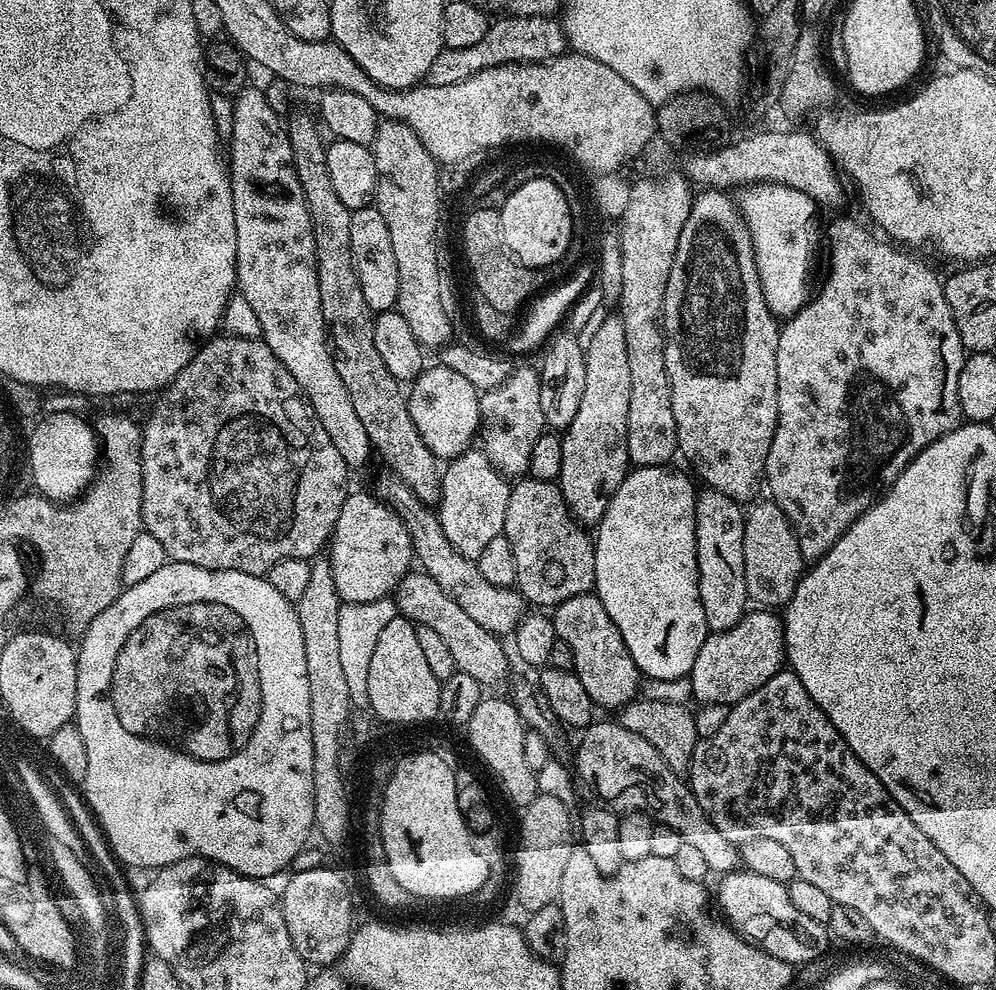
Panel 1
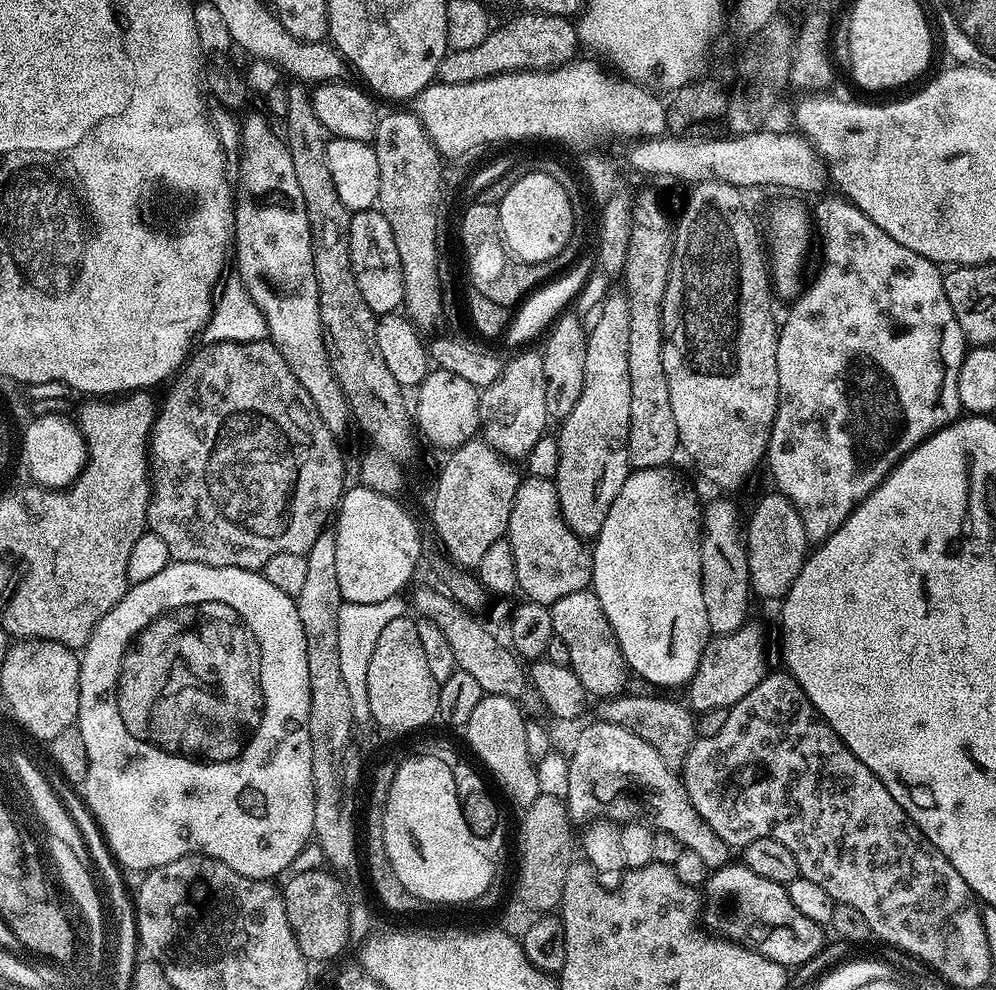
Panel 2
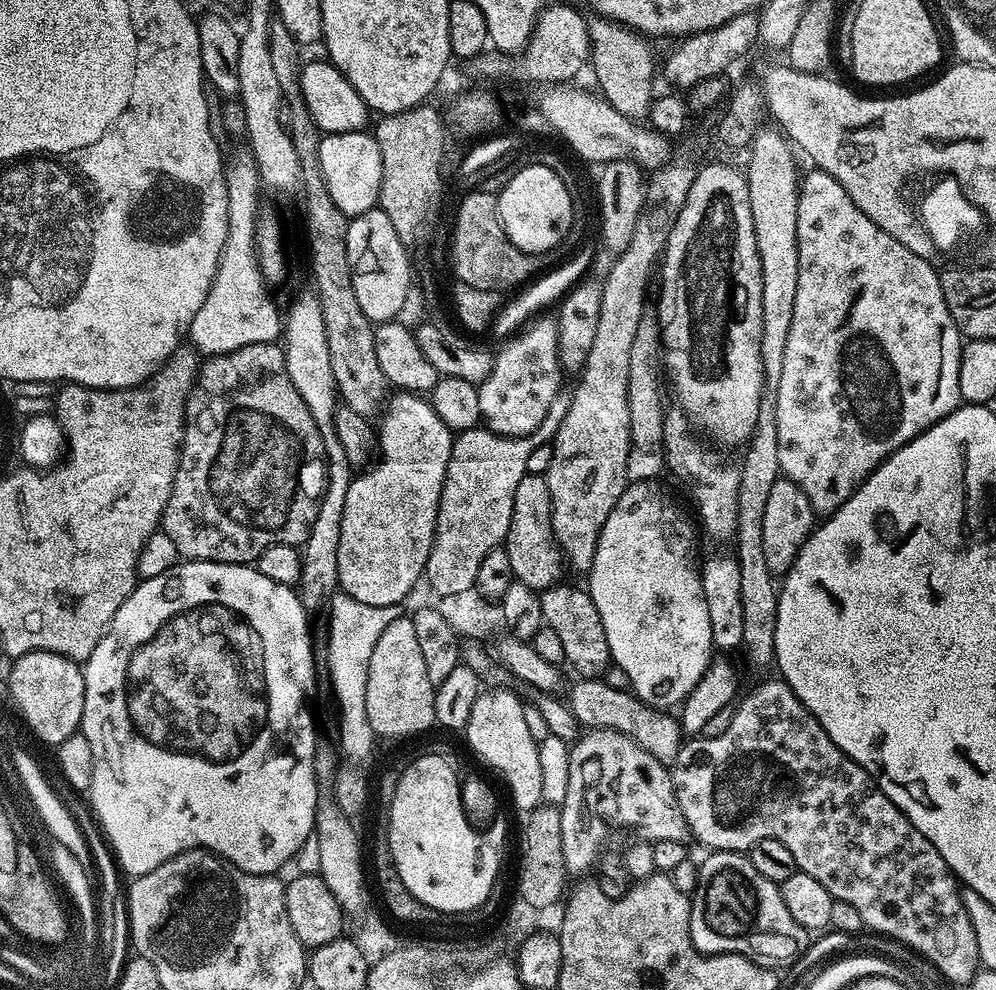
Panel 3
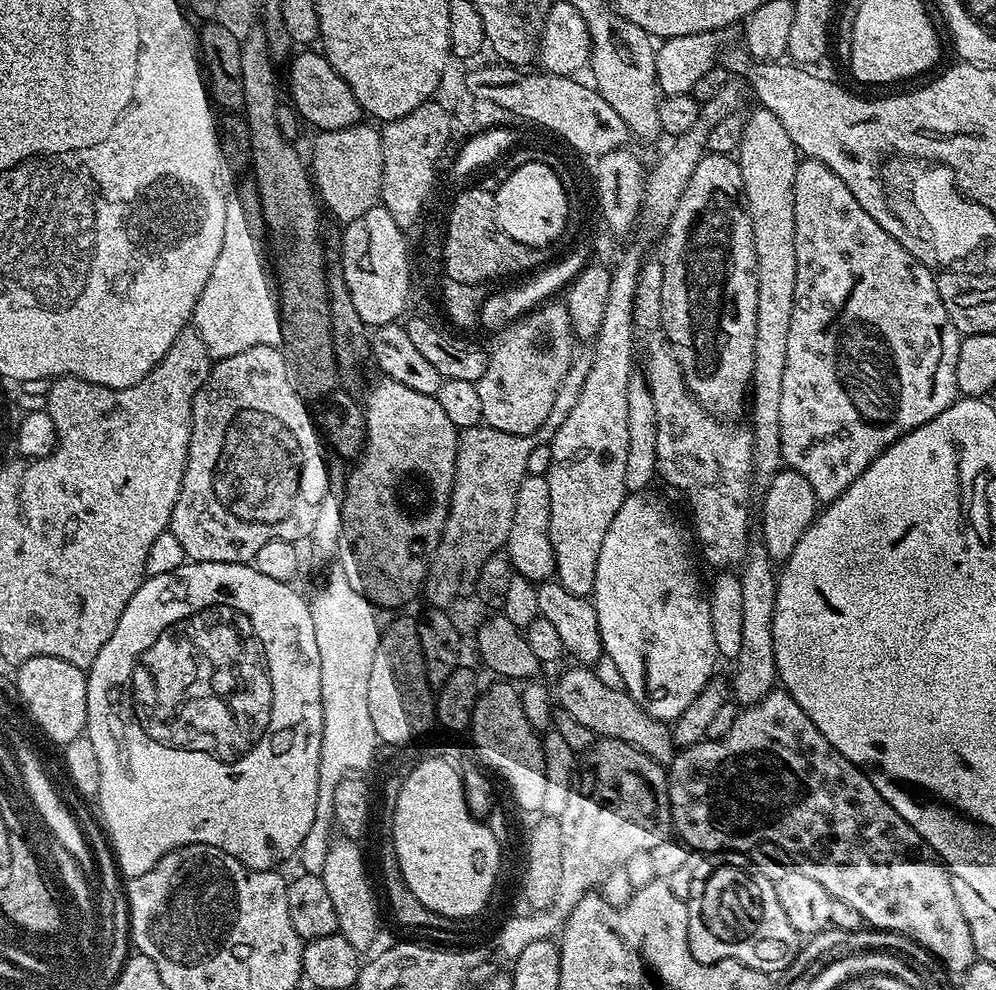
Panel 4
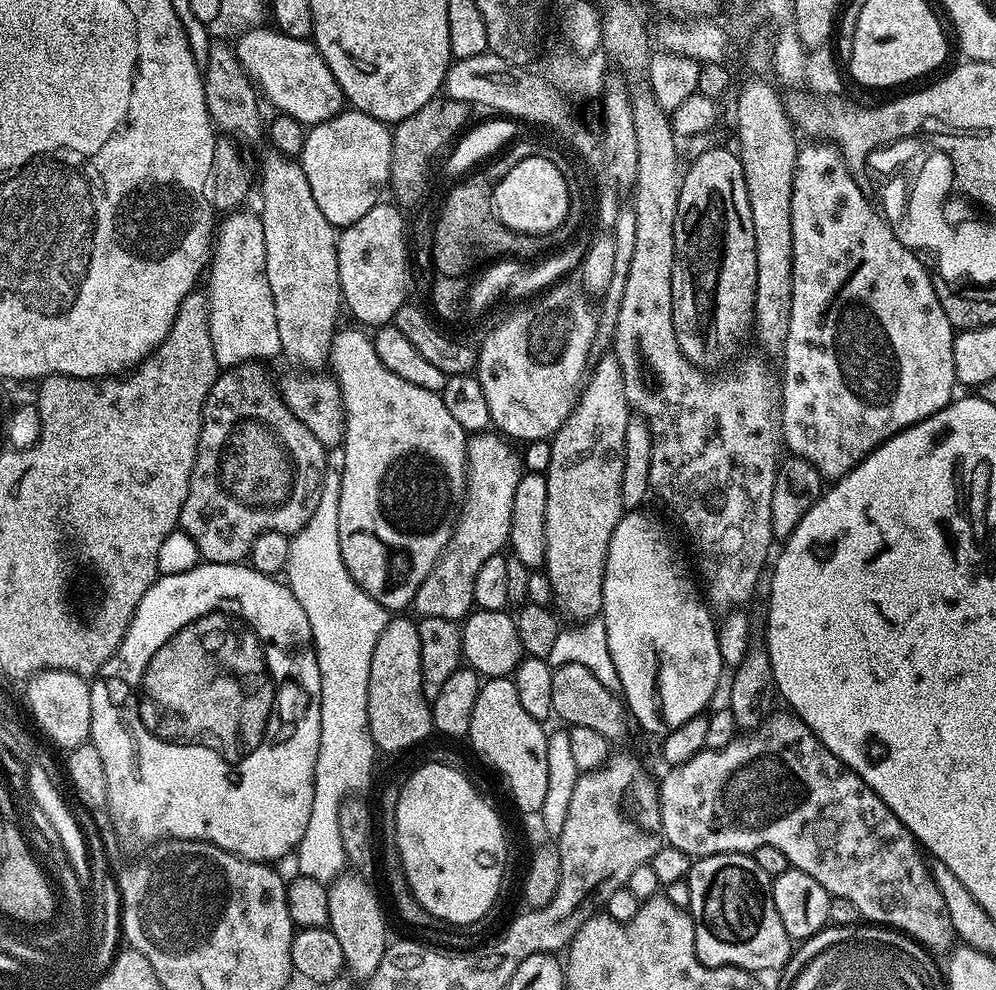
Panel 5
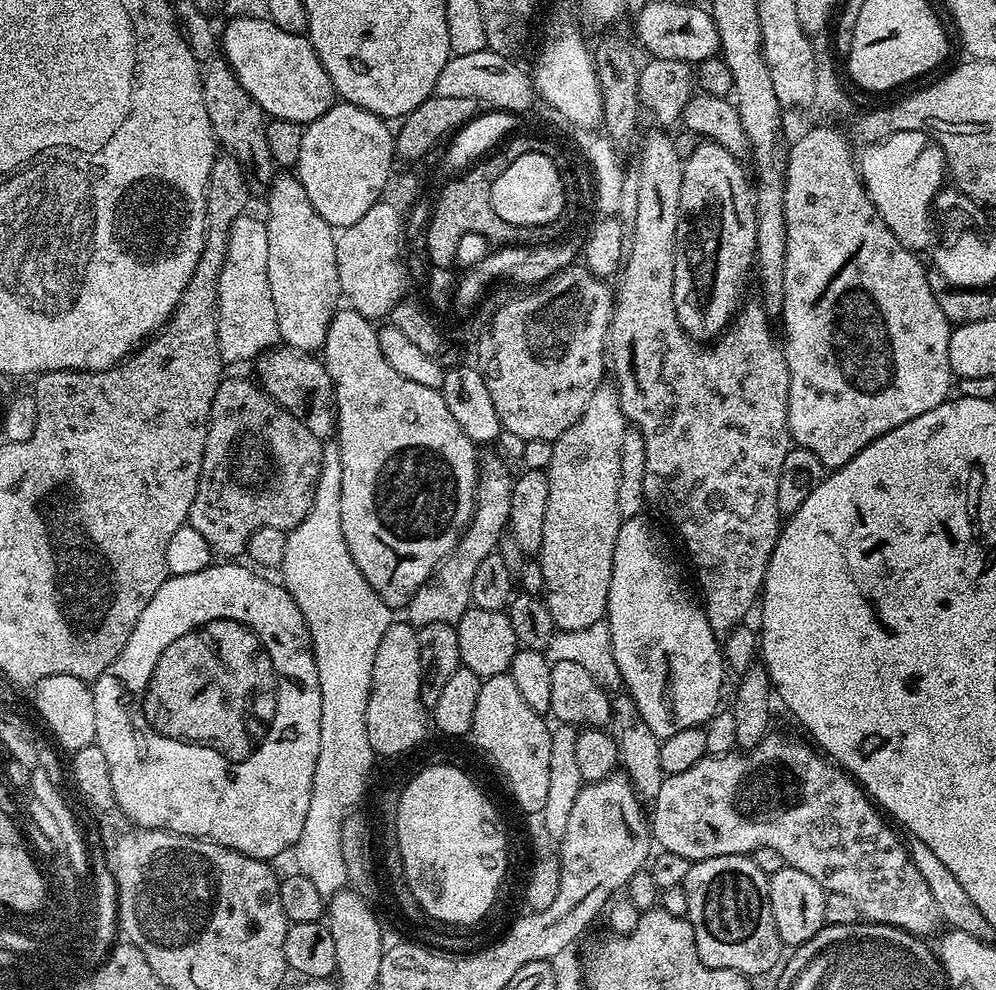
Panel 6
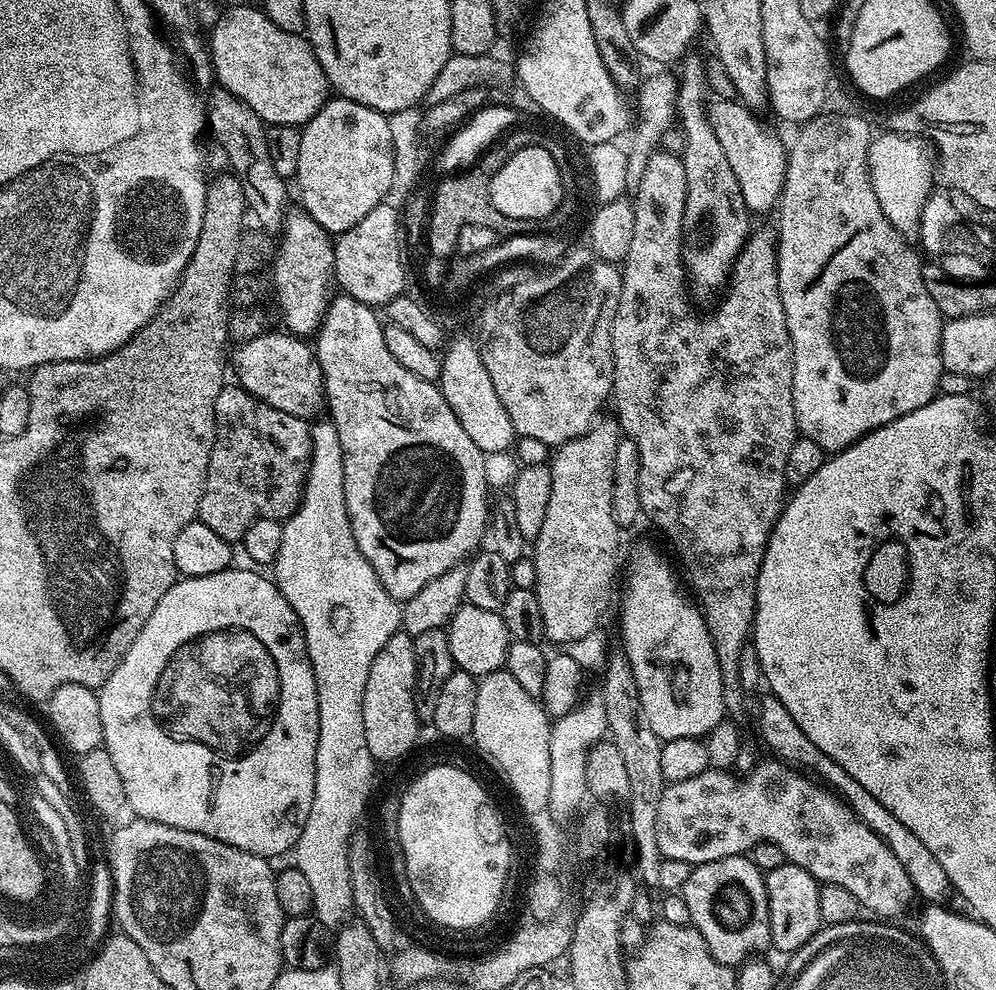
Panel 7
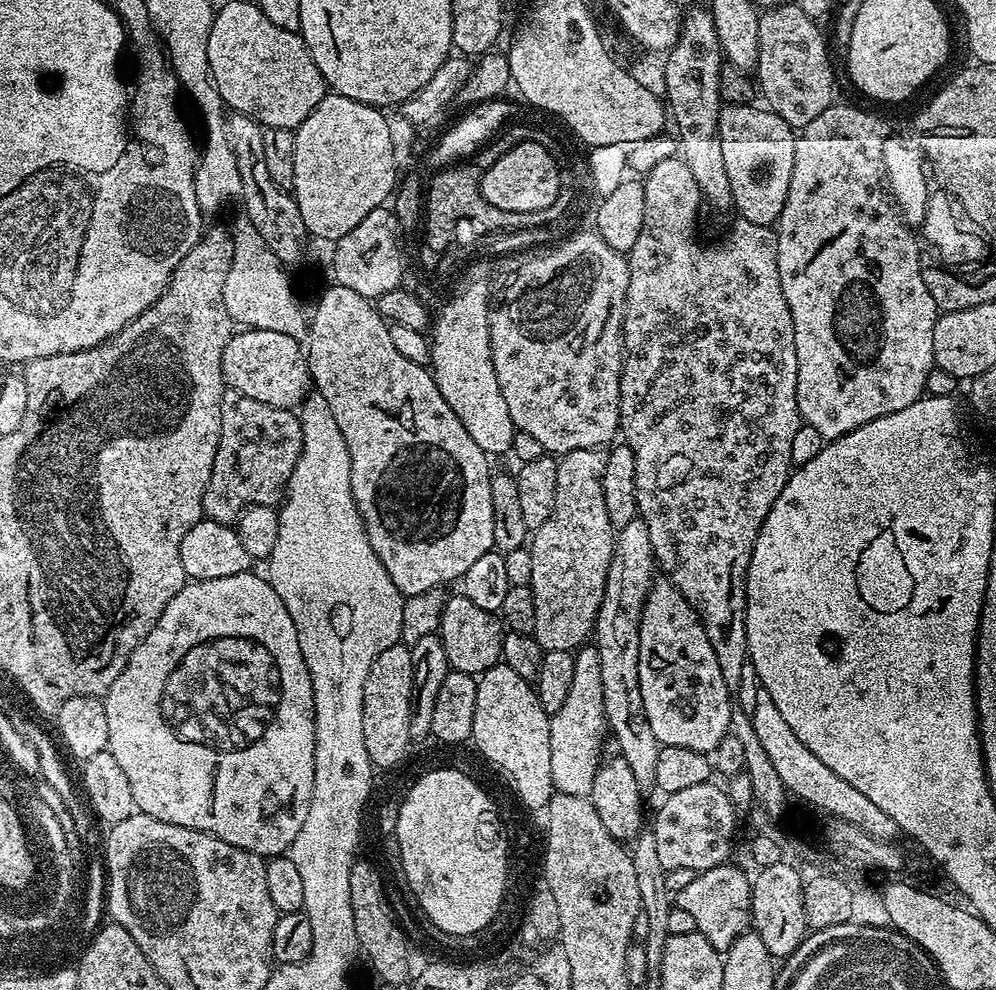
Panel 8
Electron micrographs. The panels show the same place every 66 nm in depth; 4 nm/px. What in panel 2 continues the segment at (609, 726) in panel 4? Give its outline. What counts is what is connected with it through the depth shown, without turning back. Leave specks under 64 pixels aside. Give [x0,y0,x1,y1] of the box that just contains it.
[595,694,696,771]

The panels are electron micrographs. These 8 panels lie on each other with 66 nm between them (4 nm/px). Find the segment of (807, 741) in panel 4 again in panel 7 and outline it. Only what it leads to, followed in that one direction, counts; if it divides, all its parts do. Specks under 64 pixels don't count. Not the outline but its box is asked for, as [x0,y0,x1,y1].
[657,758,914,918]

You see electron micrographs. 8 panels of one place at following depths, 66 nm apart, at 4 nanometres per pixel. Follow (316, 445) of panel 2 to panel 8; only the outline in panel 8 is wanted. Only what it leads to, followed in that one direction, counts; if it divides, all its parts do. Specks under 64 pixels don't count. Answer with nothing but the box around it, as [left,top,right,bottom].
[204,390,302,526]

